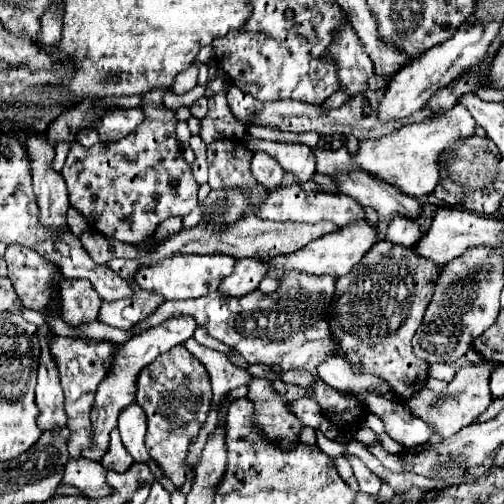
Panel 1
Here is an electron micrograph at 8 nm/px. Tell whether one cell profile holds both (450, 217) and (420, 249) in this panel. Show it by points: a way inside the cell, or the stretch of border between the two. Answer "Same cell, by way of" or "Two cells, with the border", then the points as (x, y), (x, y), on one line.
Same cell, by way of (438, 235)

